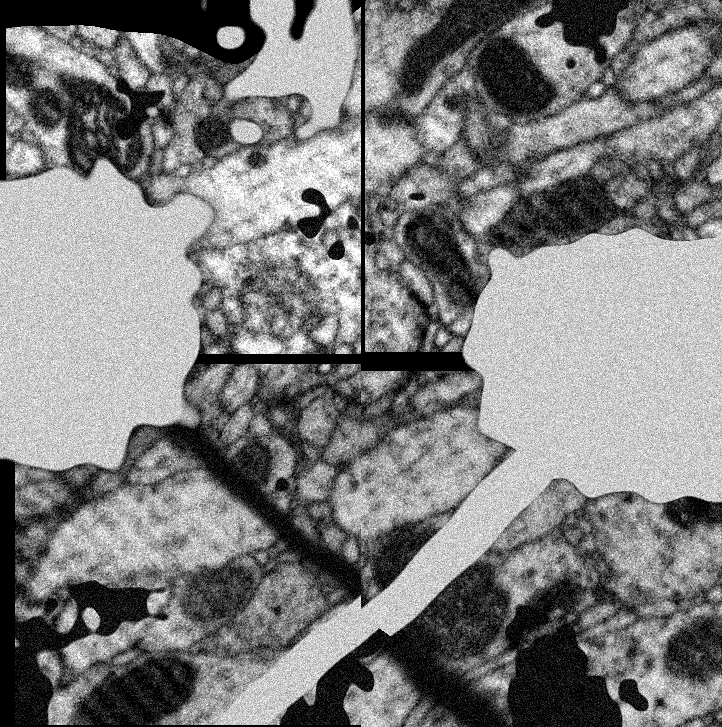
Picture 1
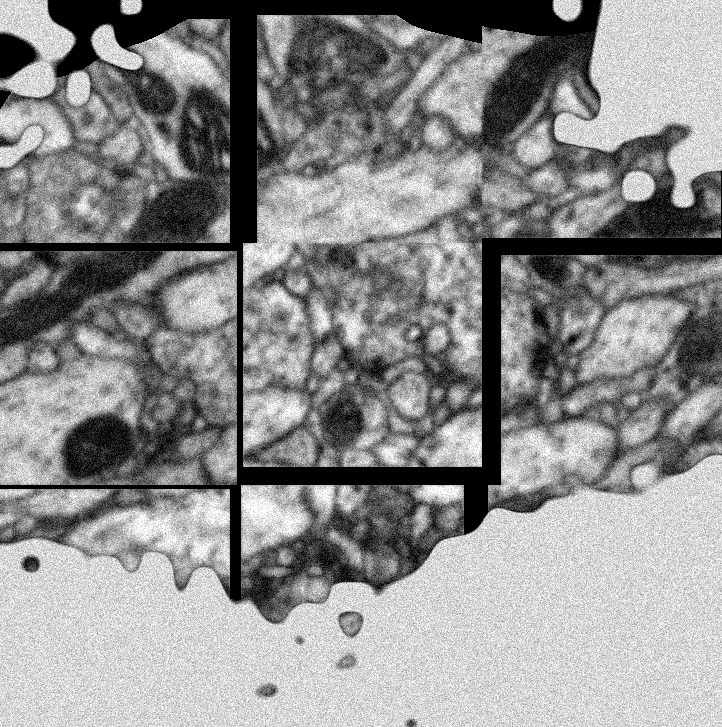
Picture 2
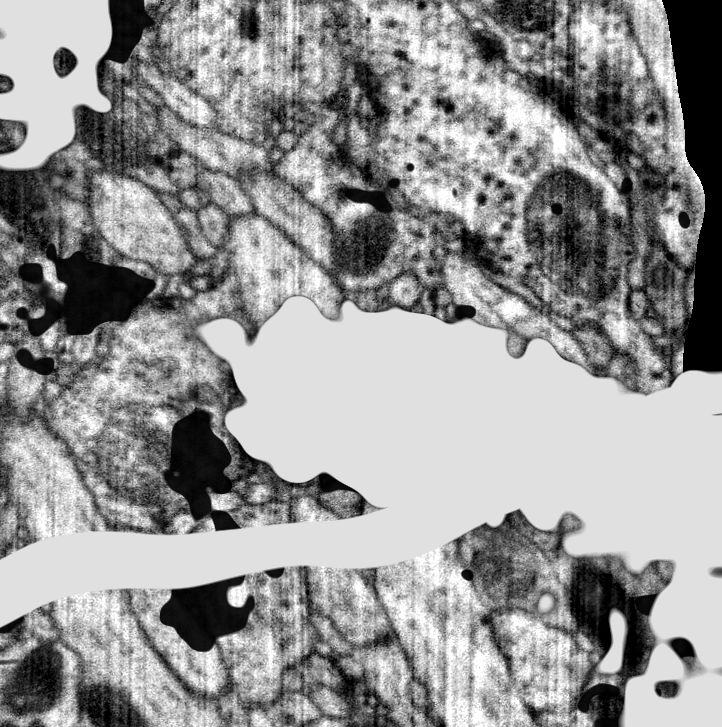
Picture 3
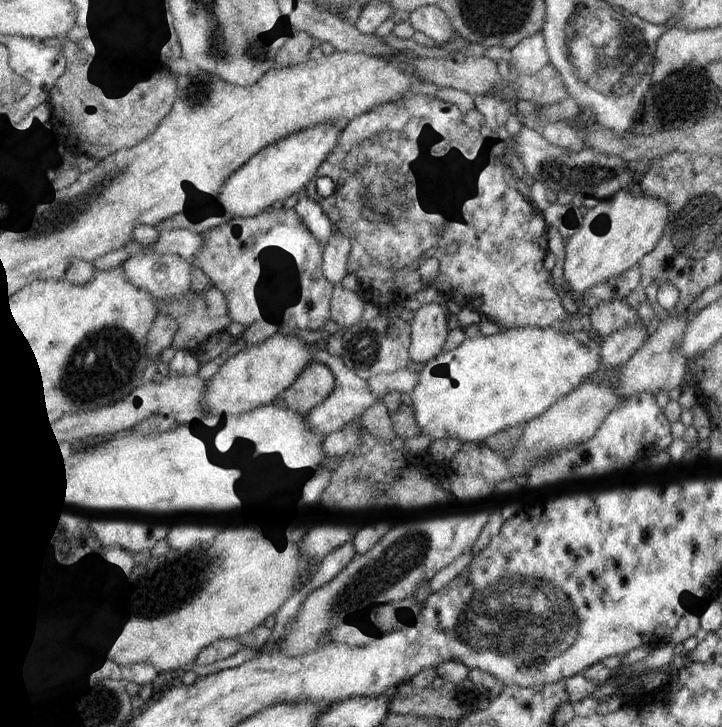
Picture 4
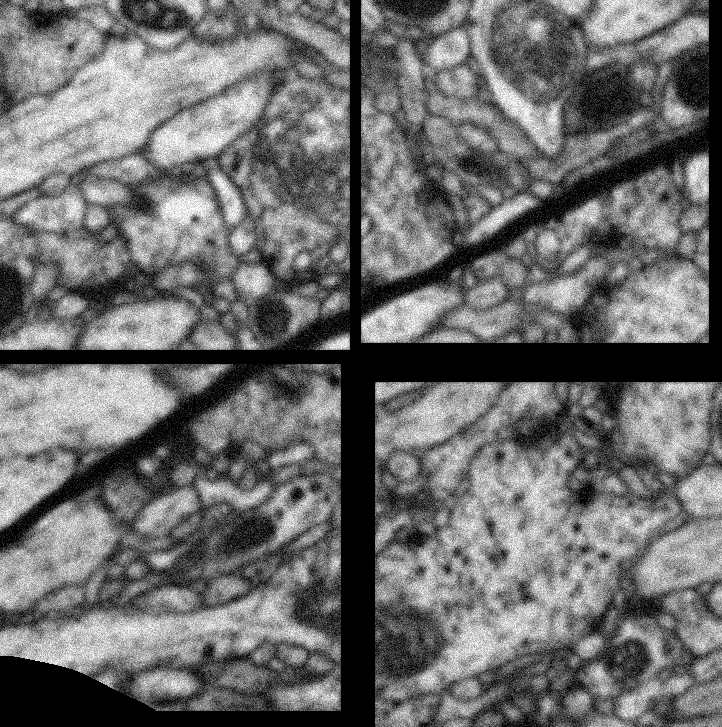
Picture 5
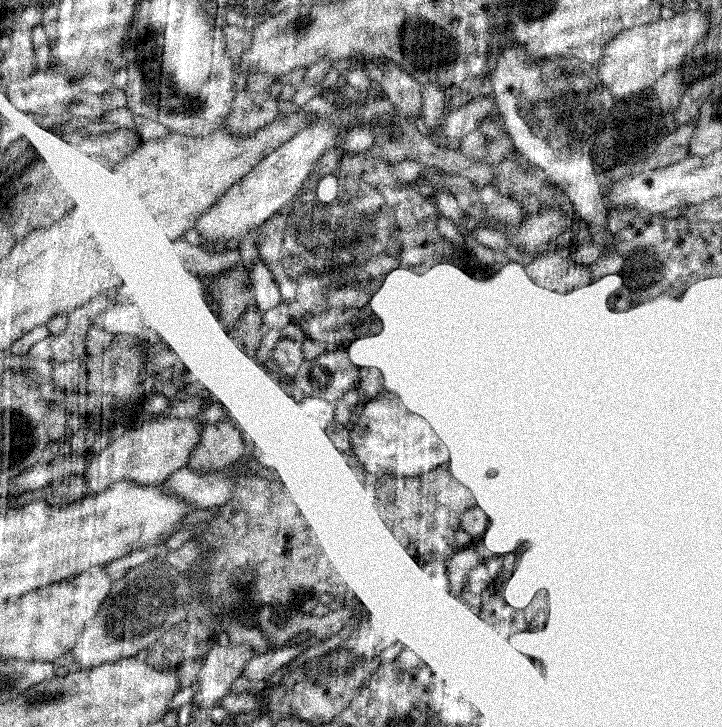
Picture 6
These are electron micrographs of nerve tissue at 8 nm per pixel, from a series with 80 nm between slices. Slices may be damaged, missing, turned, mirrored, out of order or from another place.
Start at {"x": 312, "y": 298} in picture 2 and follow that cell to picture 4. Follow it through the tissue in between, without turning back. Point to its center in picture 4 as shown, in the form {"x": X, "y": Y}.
{"x": 336, "y": 250}

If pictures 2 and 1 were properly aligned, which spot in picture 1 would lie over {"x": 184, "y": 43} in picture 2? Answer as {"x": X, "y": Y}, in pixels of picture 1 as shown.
{"x": 77, "y": 47}

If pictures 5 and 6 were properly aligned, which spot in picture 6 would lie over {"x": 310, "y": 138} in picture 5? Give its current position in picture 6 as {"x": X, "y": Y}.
{"x": 339, "y": 209}

